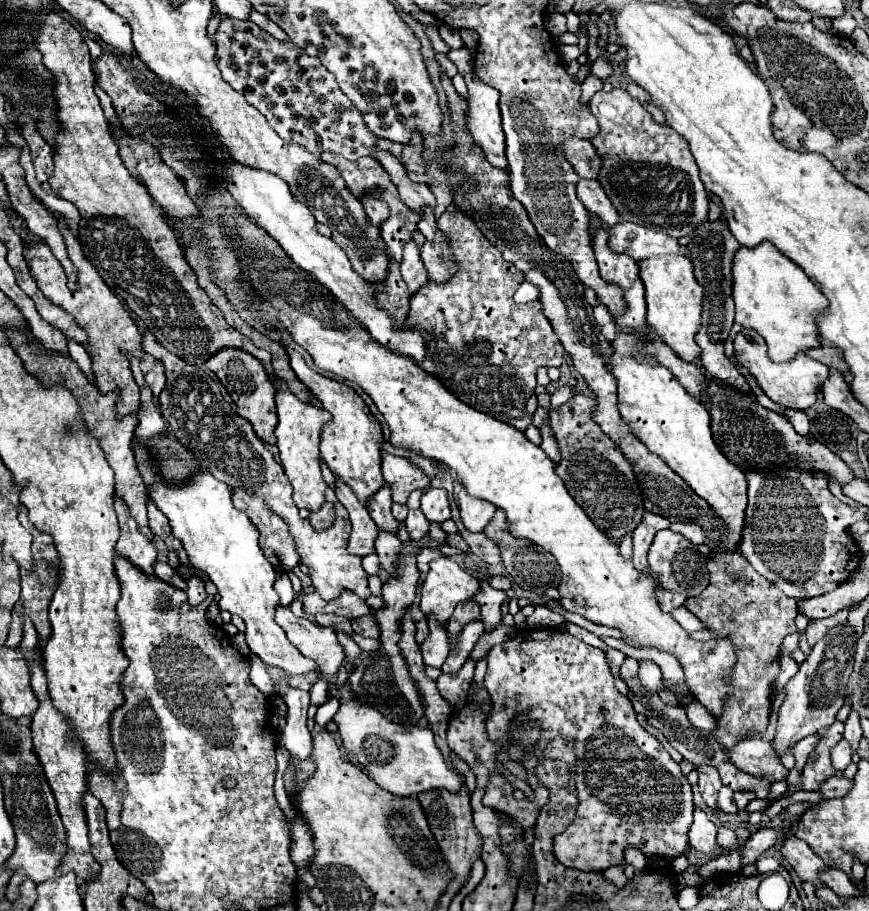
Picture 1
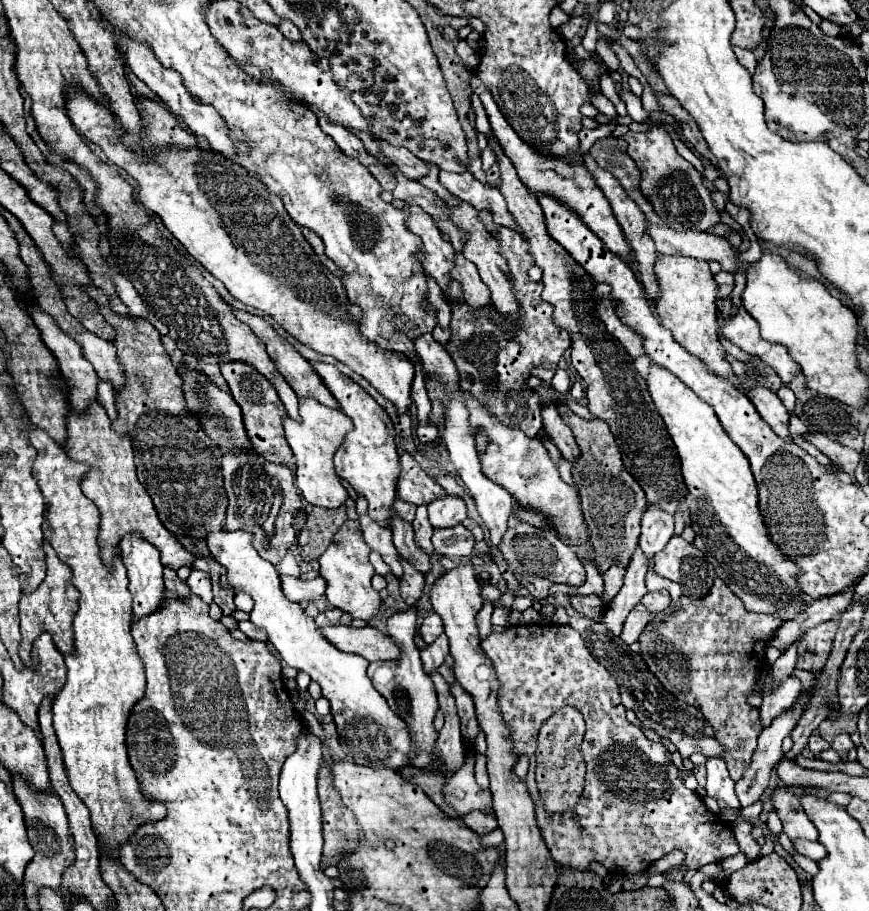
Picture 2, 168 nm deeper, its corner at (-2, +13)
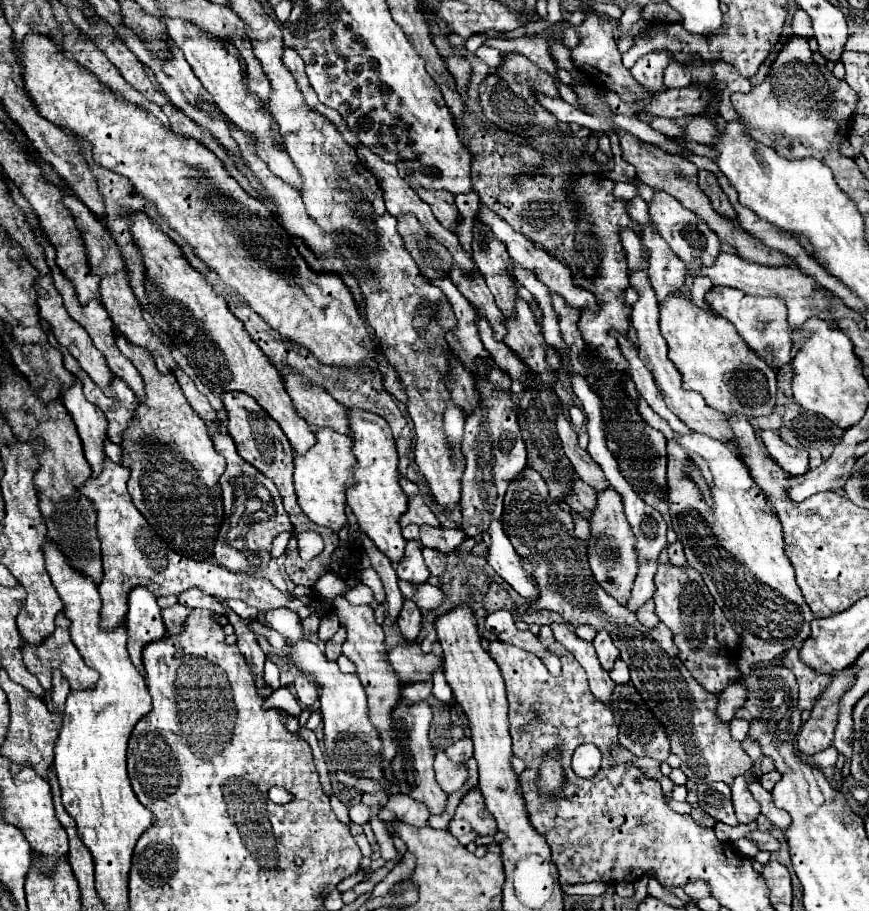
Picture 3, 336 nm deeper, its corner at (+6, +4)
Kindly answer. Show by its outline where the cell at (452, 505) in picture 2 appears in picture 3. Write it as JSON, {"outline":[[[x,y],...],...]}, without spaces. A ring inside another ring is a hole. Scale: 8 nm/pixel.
{"outline":[[[420,526],[420,542],[428,548],[440,550],[444,554],[452,554],[458,550],[458,546],[464,542],[466,534],[464,530],[456,528],[430,528],[430,526]]]}

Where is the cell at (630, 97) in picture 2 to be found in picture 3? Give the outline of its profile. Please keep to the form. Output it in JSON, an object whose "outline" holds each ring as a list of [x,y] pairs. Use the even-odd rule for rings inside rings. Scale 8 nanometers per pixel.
{"outline":[[[657,117],[651,123],[650,126],[655,130],[662,132],[664,135],[670,137],[676,137],[683,134],[684,127],[678,126],[676,123],[668,118]]]}

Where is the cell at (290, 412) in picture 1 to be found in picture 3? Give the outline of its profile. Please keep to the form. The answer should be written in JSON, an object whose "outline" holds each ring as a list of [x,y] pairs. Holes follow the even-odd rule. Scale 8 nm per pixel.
{"outline":[[[320,428],[316,432],[316,444],[304,454],[294,456],[294,486],[298,494],[298,504],[304,514],[318,526],[328,526],[334,532],[340,532],[346,520],[346,490],[354,484],[352,468],[356,466],[356,458],[352,456],[352,438],[334,432],[332,428]]]}

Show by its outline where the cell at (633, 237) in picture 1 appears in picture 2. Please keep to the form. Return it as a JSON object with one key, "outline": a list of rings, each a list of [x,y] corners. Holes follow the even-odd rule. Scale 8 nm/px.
{"outline":[[[646,223],[646,231],[658,253],[690,255],[704,261],[716,259],[722,263],[724,271],[736,273],[736,251],[722,237],[698,231],[676,231],[672,227],[656,227],[654,223]]]}

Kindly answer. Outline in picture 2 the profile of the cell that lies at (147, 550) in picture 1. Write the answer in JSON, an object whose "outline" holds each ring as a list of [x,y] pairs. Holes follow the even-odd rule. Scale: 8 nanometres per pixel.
{"outline":[[[128,533],[120,541],[122,561],[128,569],[128,591],[132,593],[134,619],[140,619],[158,609],[164,593],[160,551],[144,541],[140,533]]]}

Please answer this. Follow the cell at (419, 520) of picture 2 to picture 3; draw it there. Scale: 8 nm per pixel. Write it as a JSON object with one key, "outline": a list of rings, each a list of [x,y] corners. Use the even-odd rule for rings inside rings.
{"outline":[[[414,540],[408,542],[404,560],[396,564],[396,574],[398,574],[400,580],[412,582],[412,584],[428,580],[430,572],[428,572],[426,564],[424,564],[424,558],[422,558],[422,552],[418,548],[418,542],[414,542]]]}

